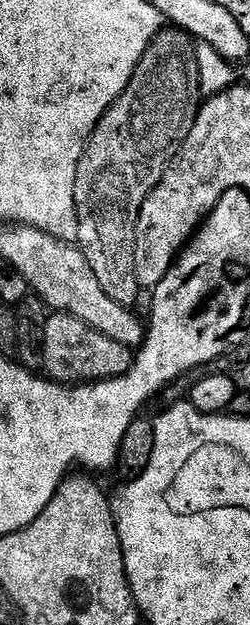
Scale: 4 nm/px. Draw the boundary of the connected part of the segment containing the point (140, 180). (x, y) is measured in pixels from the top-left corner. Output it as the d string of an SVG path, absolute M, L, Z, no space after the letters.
M163 28L158 31L157 37L152 40L152 44L144 52L132 80L128 84L128 88L124 88L124 92L113 102L106 115L96 124L96 128L86 145L86 150L82 153L80 164L76 168L76 188L74 189L74 207L78 217L76 245L88 260L88 264L92 264L92 272L96 272L96 280L100 280L100 288L104 288L104 292L108 296L112 296L112 300L116 300L116 304L121 306L133 307L139 289L136 280L136 228L140 220L140 208L144 208L144 200L148 200L148 196L154 191L156 184L160 184L164 172L170 166L170 161L180 152L184 140L188 140L188 132L192 132L192 124L196 124L198 108L204 101L204 93L202 94L204 84L200 80L200 68L198 67L199 51L194 50L194 46L196 47L195 39L191 38L185 30Z

